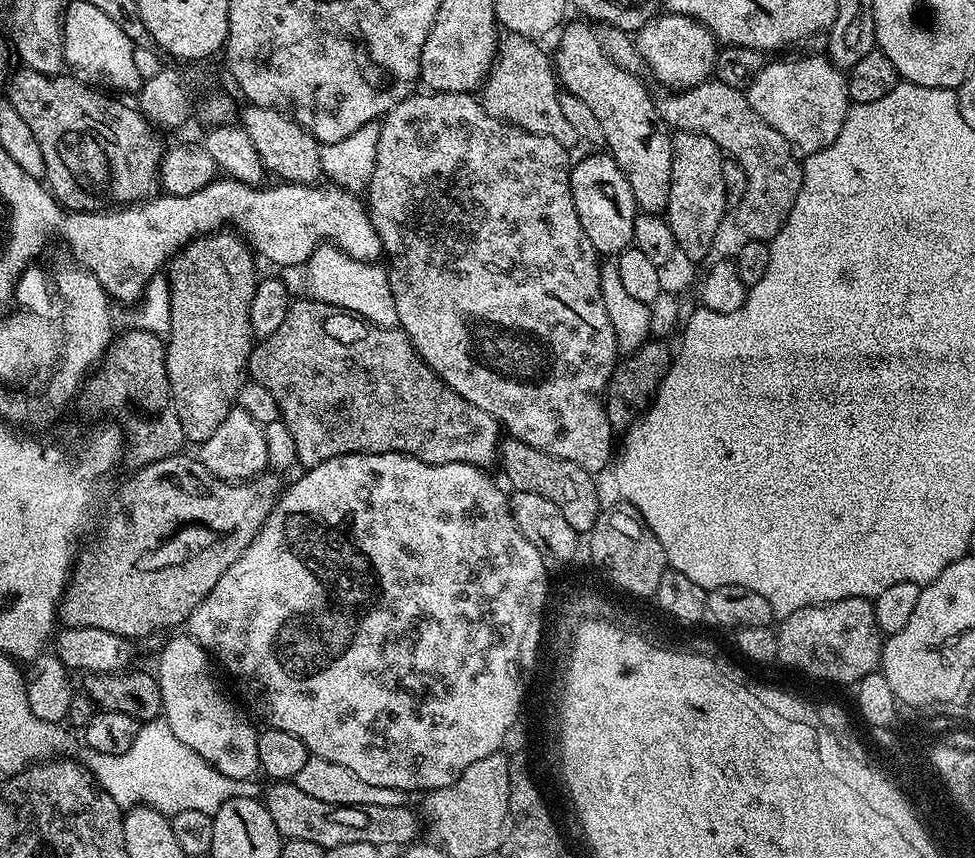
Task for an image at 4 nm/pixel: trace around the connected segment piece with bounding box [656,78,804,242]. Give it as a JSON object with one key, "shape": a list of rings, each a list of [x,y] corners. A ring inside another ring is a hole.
{"shape":[[[709,78],[704,83],[683,90],[668,90],[664,97],[656,100],[656,108],[660,111],[660,117],[672,130],[691,130],[708,136],[717,144],[720,150],[731,159],[741,164],[746,174],[746,192],[739,205],[734,208],[736,224],[750,240],[763,240],[770,242],[780,232],[780,227],[786,222],[790,210],[800,193],[804,169],[801,161],[792,153],[791,146],[761,118],[750,106],[747,95],[741,89],[734,86],[726,86],[715,78]]]}

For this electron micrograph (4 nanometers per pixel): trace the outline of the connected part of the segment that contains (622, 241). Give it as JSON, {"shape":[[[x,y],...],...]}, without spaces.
{"shape":[[[610,154],[603,155],[584,156],[577,164],[575,161],[571,165],[572,197],[574,198],[574,206],[578,210],[578,222],[582,222],[582,230],[586,234],[586,238],[590,238],[597,254],[604,258],[612,258],[632,244],[634,218],[638,209],[634,194],[630,190],[630,182],[624,177],[619,166],[616,165],[616,159]]]}

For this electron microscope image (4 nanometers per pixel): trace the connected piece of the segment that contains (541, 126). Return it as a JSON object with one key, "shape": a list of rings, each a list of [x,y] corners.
{"shape":[[[511,34],[505,35],[499,41],[496,61],[492,63],[492,68],[478,92],[480,105],[494,118],[507,120],[523,132],[554,138],[554,142],[564,148],[575,149],[575,144],[580,140],[580,132],[560,105],[561,93],[558,91],[554,64],[549,53],[547,56],[536,44],[539,43],[531,36]]]}

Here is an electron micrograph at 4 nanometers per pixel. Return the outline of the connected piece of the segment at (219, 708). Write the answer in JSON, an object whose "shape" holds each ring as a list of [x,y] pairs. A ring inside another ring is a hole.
{"shape":[[[181,634],[165,643],[158,653],[158,659],[160,659],[158,679],[164,703],[162,716],[168,721],[170,730],[174,730],[178,742],[186,742],[186,746],[190,746],[192,752],[197,752],[208,764],[230,778],[246,780],[255,777],[260,767],[258,742],[256,741],[257,729],[252,729],[251,722],[236,709],[235,702],[220,689],[220,684],[216,681],[215,674],[212,673],[213,661],[204,651],[204,647],[191,636]]]}

